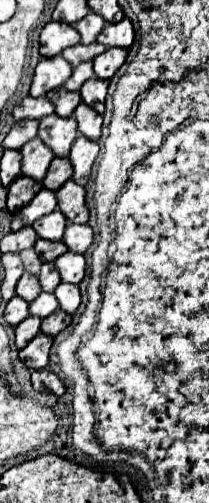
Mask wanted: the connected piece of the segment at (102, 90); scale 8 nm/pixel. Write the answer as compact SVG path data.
M91 77L89 81L83 83L81 87L81 97L83 97L83 103L87 105L97 105L97 103L103 103L105 97L107 97L107 87L109 87L109 81L103 81L99 77Z

